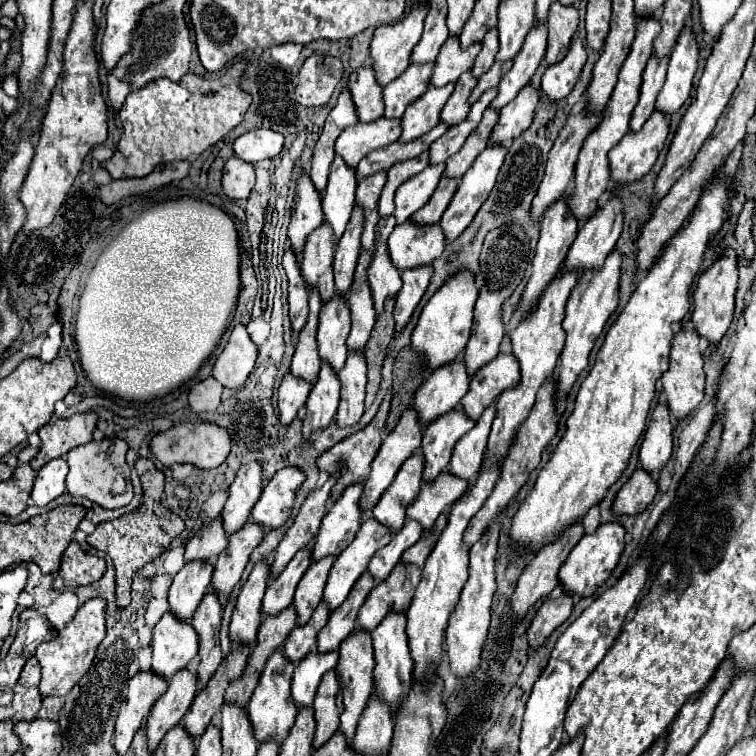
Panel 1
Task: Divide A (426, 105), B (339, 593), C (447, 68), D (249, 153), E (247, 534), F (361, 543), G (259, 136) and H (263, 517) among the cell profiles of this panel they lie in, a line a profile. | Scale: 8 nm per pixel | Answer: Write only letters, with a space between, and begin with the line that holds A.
A
B F
C
D G
E
H

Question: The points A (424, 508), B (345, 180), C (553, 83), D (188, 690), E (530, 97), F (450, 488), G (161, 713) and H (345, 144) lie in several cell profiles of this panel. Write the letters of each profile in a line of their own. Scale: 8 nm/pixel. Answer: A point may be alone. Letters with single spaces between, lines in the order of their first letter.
A F
B
C
D G
E
H

